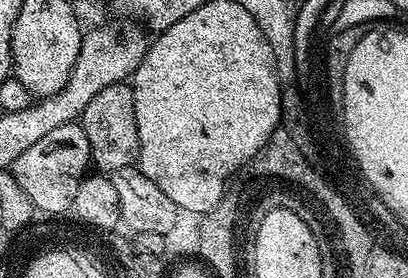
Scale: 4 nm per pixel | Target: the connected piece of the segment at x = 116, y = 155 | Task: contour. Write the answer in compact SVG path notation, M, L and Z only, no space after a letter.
M127 81L115 82L108 88L102 88L90 104L86 104L82 115L82 125L86 132L86 140L90 140L91 165L100 172L111 172L116 169L136 166L140 157L138 144L138 120L134 116L134 92Z

